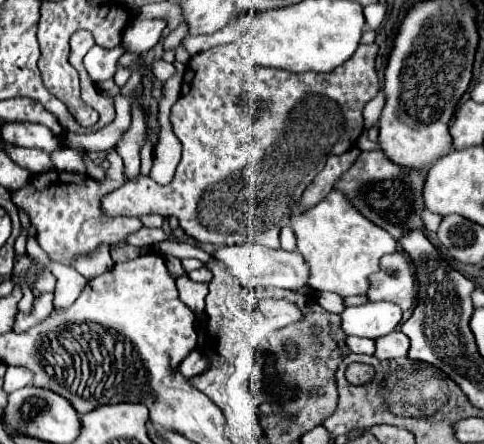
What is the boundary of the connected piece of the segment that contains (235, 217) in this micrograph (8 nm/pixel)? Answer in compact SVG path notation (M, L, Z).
M246 36L240 41L216 45L208 51L196 53L184 73L180 99L172 107L172 127L184 149L174 179L168 185L154 183L148 175L126 181L122 187L102 199L108 215L146 215L158 213L162 217L176 217L180 227L200 243L212 243L216 249L257 243L272 249L280 247L280 229L290 223L294 203L304 189L322 171L330 155L342 155L356 145L362 133L362 109L380 91L378 75L374 71L376 45L360 45L350 63L338 67L330 75L322 73L290 73L254 65L245 52Z

